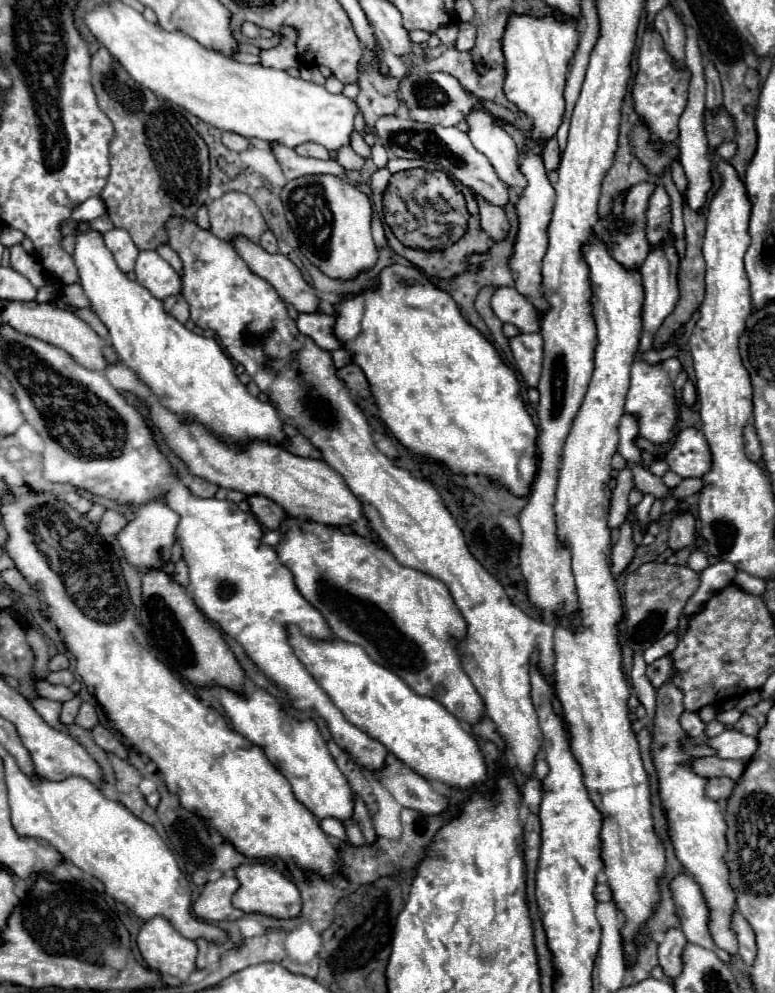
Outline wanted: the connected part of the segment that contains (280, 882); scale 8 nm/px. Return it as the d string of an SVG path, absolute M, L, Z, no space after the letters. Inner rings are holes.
M253 862L253 864L241 864L235 870L235 876L239 880L239 890L233 894L233 906L243 910L243 912L257 912L257 914L267 914L275 918L293 918L299 916L301 912L301 896L289 878L285 878L279 870L271 868L269 864L263 862Z

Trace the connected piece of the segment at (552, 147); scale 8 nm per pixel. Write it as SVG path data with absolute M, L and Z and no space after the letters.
M551 138L547 144L545 144L545 150L543 150L543 160L545 160L545 168L547 172L553 172L559 168L559 160L561 160L561 152L559 152L559 144L555 138Z

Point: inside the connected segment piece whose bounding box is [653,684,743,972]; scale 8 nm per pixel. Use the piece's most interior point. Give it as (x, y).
(697, 827)

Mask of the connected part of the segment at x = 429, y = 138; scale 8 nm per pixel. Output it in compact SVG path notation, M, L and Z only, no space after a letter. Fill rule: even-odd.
M381 116L375 124L375 134L379 144L385 146L389 156L395 158L419 158L431 164L437 164L441 170L453 174L461 184L469 186L475 194L483 194L495 206L507 204L507 186L497 178L489 160L471 144L469 136L455 126L441 128L435 124L421 124L401 116Z

